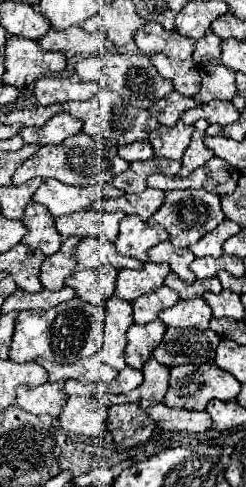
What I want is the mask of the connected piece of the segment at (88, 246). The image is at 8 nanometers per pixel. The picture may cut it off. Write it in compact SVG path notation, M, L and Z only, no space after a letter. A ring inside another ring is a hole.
M81 239L75 249L77 269L93 269L111 265L115 269L139 269L143 263L135 257L121 255L107 239Z

